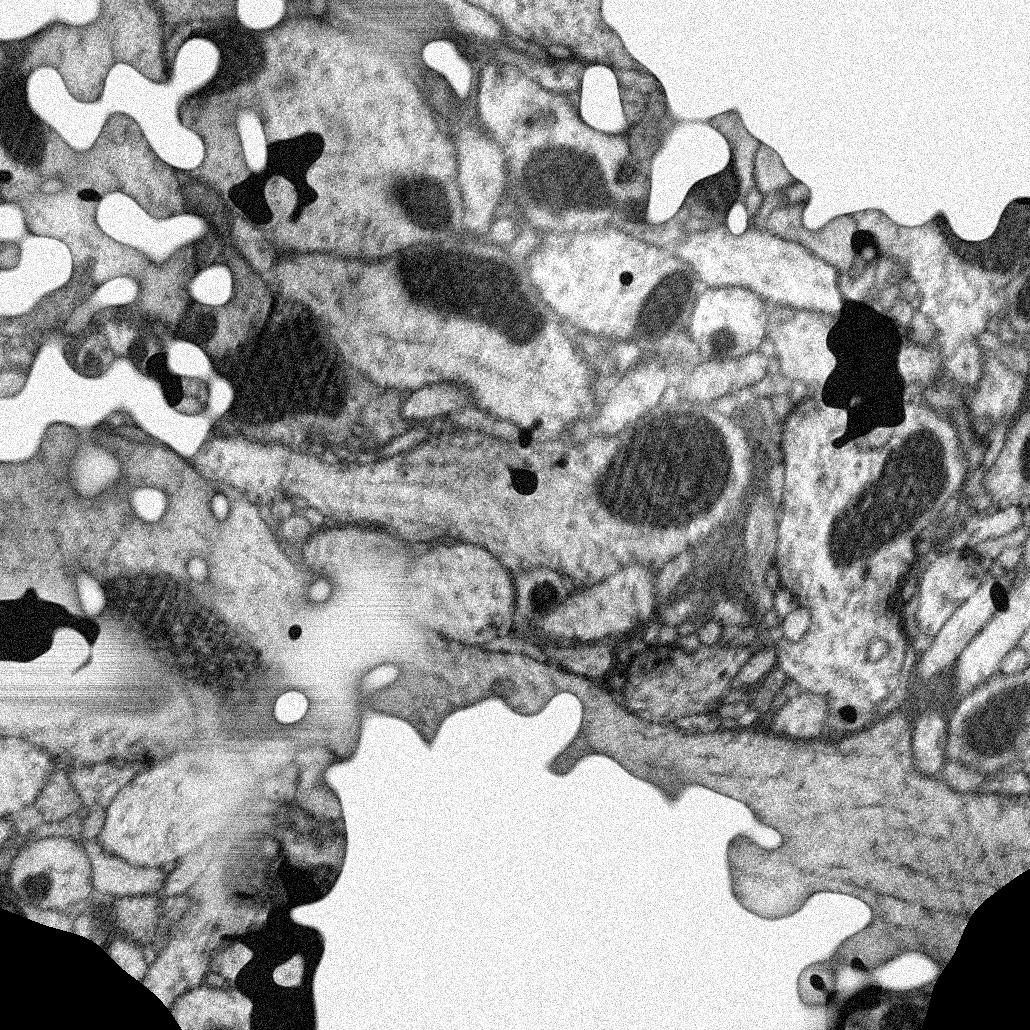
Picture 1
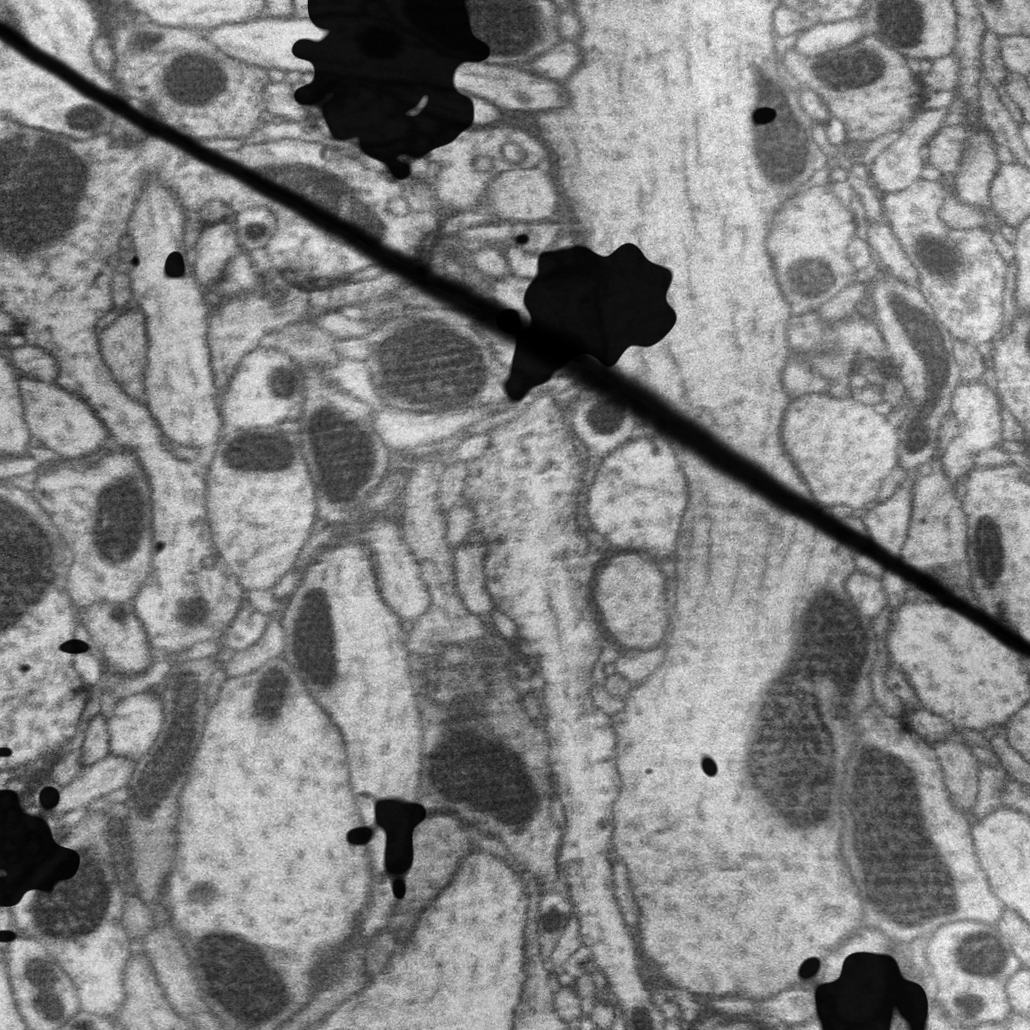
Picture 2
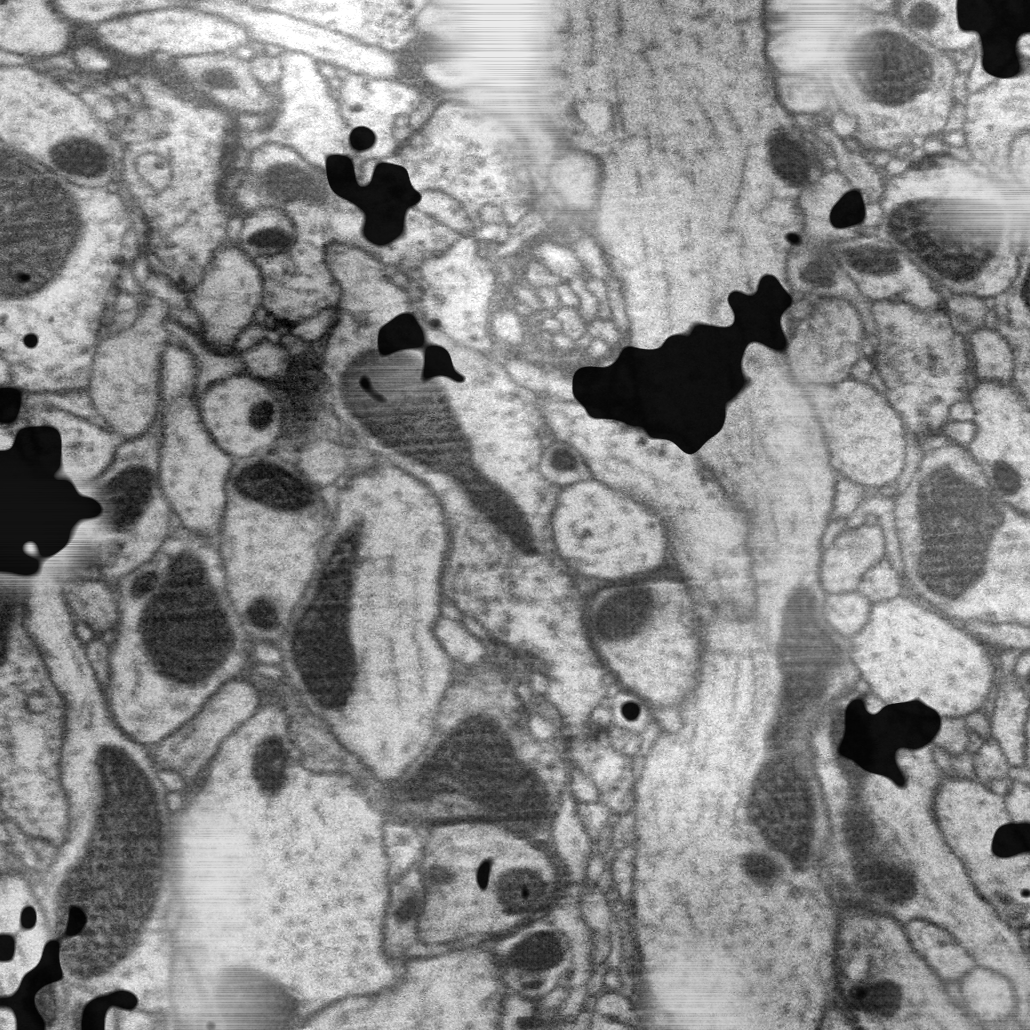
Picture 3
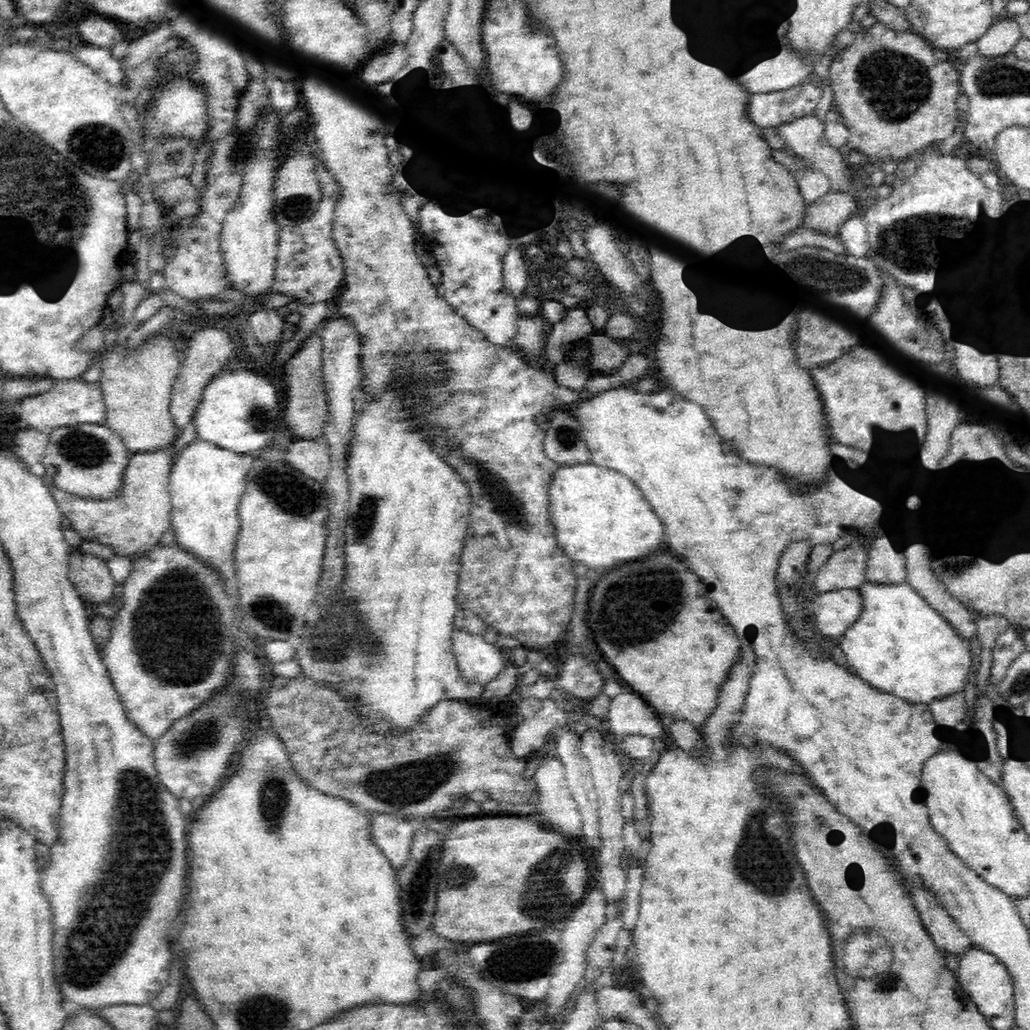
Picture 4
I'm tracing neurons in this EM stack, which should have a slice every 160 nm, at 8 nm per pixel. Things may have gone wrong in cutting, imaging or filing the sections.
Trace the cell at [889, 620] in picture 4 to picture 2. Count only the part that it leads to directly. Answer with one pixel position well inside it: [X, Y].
[960, 668]

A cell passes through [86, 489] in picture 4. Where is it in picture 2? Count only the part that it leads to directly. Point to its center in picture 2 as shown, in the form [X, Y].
[56, 416]

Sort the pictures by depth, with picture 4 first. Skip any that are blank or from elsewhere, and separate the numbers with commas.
4, 3, 1, 2

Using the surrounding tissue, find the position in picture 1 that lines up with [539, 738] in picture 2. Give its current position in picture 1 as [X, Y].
[280, 436]

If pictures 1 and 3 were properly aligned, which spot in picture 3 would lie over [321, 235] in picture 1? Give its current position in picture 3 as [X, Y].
[350, 808]

